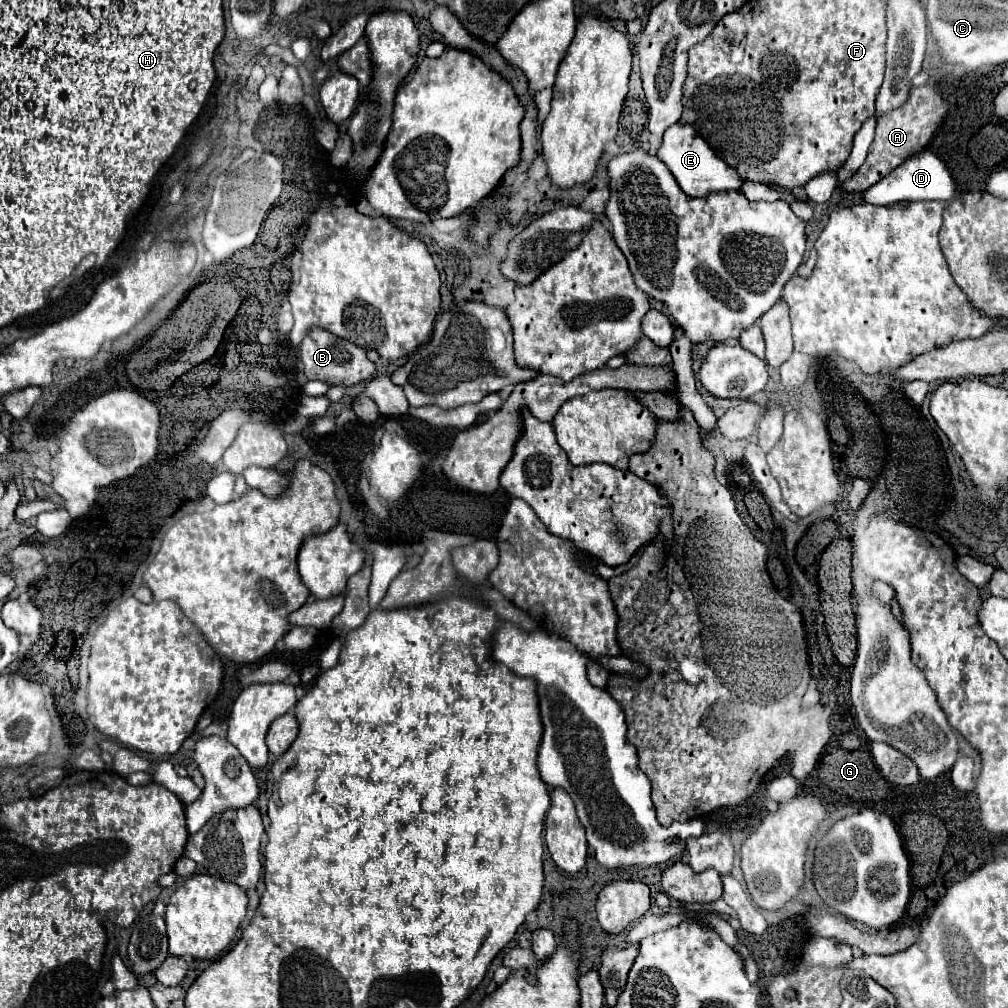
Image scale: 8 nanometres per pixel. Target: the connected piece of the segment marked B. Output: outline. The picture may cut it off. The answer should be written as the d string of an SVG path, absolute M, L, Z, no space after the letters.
M312 329L308 337L302 339L300 369L308 379L318 379L328 385L340 385L340 387L354 387L366 383L376 373L376 365L366 357L366 351L362 347L356 347L346 339L334 337L330 331L324 329Z

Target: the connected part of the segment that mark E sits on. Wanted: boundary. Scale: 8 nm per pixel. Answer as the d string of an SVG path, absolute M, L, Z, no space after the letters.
M676 123L670 129L666 129L664 141L662 141L660 149L658 149L658 157L660 157L662 163L666 163L666 167L670 169L670 173L676 179L676 183L680 185L680 189L686 195L706 197L708 193L740 189L740 185L742 185L742 179L738 177L738 173L730 165L726 165L710 149L710 145L702 137L696 137L696 131L694 131L692 125L680 125L680 123Z

